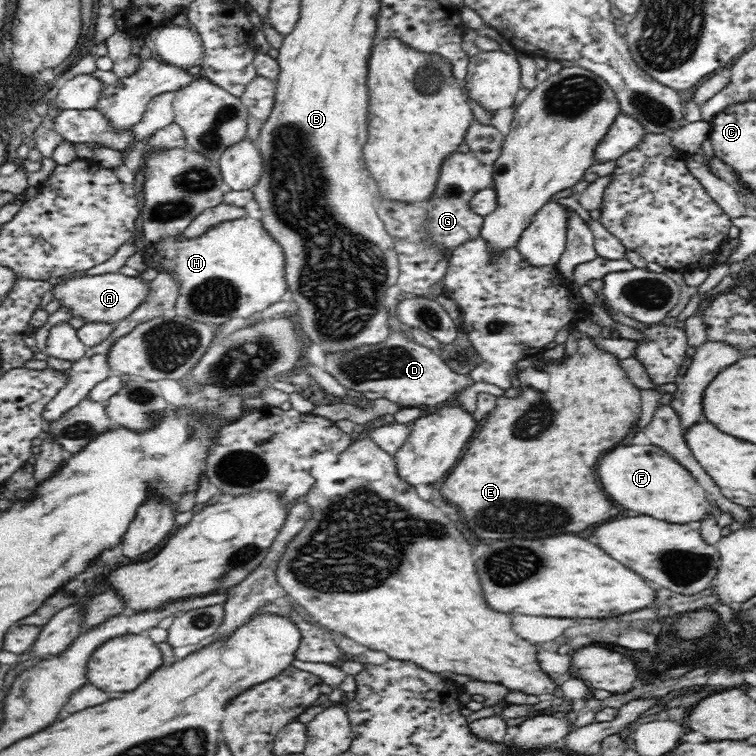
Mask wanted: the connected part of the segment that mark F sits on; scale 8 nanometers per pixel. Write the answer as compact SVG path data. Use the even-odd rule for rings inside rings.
M632 444L608 452L598 464L598 476L606 494L628 510L654 516L658 520L684 524L704 520L710 503L704 487L674 455L656 444Z

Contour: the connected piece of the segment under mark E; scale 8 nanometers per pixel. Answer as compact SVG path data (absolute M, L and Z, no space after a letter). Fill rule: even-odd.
M582 333L576 346L576 351L570 355L564 355L561 359L539 358L535 363L521 370L519 377L520 392L517 396L508 397L502 395L495 401L495 408L484 416L483 421L478 426L475 434L464 450L464 454L458 459L458 464L454 465L446 478L443 480L438 492L442 496L458 506L466 518L466 524L482 538L512 538L512 536L524 536L524 538L546 538L546 536L558 536L558 534L568 534L568 532L578 532L584 528L594 526L596 522L606 522L614 514L618 514L616 506L606 498L602 492L598 478L596 478L596 462L602 458L604 452L612 450L618 446L618 442L630 432L634 422L640 418L642 394L637 386L632 384L625 370L619 365L618 356L609 351L600 349L594 337Z

